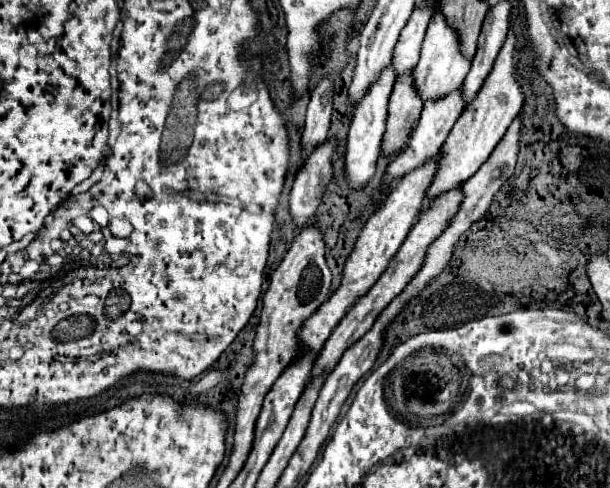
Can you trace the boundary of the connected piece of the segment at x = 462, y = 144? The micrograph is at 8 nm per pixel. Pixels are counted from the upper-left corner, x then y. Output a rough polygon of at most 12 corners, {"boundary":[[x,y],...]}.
{"boundary":[[509,30],[441,148],[429,200],[491,156],[523,106]]}

